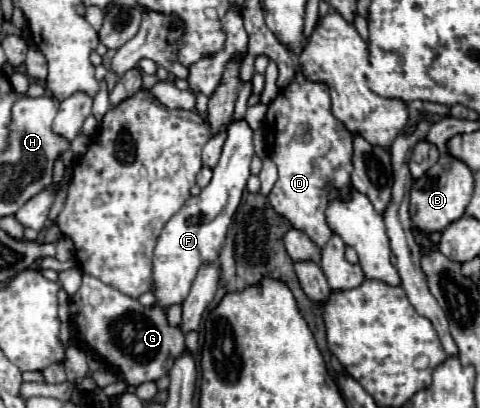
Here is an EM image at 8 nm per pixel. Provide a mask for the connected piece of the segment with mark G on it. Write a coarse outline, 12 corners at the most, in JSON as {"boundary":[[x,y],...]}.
{"boundary":[[83,275],[69,311],[89,353],[135,387],[185,333],[163,307]]}

